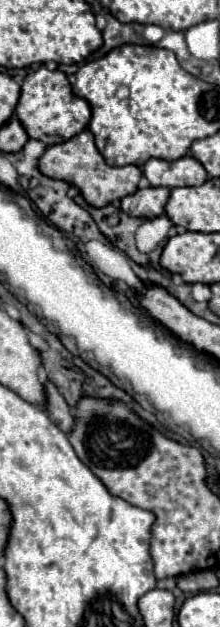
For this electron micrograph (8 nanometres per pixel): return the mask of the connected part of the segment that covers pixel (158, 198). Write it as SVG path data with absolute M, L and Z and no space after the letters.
M147 187L139 189L133 195L127 195L121 199L121 211L131 217L143 217L153 219L163 213L163 207L169 199L167 187Z

